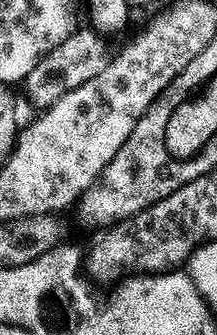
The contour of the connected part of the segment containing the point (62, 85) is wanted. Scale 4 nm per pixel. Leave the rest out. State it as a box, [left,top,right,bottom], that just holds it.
[23,27,113,110]

